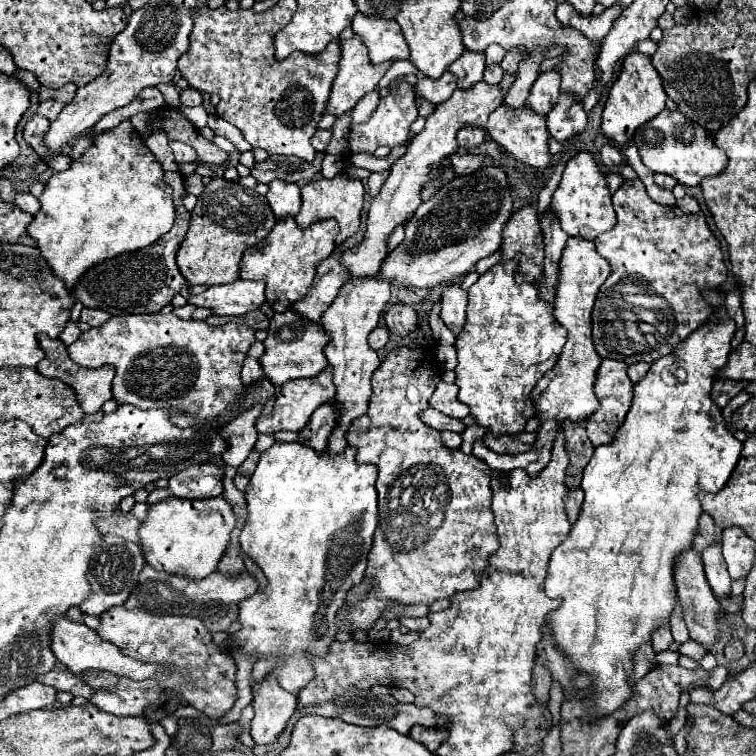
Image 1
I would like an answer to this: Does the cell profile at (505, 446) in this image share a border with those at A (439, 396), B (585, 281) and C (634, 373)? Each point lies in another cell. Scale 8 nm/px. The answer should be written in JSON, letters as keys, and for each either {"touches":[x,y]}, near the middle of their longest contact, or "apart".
{"A":"apart","B":{"touches":[508,454]},"C":"apart"}

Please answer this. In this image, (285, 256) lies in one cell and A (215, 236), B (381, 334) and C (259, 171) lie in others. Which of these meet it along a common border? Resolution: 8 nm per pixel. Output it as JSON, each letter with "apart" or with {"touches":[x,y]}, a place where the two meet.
{"A":{"touches":[253,245]},"B":"apart","C":"apart"}

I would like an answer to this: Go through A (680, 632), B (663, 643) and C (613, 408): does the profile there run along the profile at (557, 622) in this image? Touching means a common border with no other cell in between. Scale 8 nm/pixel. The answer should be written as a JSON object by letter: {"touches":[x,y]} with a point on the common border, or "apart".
{"A":{"touches":[671,611]},"B":{"touches":[655,629]},"C":{"touches":[622,422]}}

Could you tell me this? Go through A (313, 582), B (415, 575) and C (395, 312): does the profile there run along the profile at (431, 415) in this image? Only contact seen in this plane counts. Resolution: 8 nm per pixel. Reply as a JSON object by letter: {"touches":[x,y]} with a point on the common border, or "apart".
{"A":"apart","B":{"touches":[426,421]},"C":"apart"}

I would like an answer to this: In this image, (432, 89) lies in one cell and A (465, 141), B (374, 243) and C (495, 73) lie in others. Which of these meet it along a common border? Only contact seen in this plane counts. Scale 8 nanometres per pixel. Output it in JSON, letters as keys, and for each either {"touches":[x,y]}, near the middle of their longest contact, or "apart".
{"A":"apart","B":{"touches":[448,98]},"C":"apart"}

